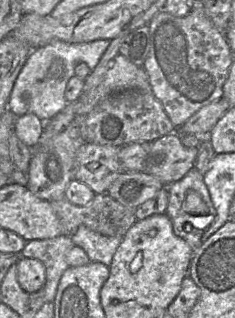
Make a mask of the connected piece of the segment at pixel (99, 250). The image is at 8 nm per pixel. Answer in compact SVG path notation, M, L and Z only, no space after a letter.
M80 226L70 237L76 246L86 252L91 262L100 262L107 267L110 266L123 238L103 236L86 226Z

